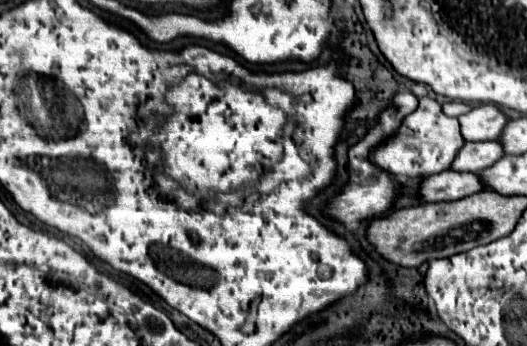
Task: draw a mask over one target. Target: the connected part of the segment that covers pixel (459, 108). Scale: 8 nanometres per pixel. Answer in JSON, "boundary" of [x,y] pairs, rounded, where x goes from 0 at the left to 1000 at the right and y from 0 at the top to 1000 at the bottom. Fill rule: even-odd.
{"boundary":[[[843,295],[839,301],[839,318],[846,335],[877,335],[884,329],[884,318],[892,318],[896,306],[892,301],[880,301],[880,295]]]}

